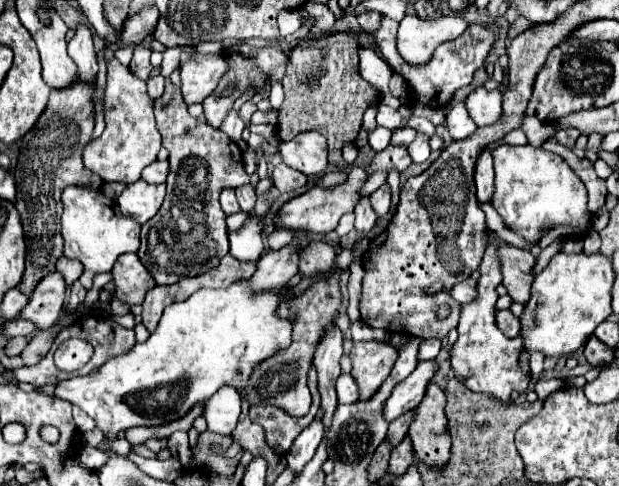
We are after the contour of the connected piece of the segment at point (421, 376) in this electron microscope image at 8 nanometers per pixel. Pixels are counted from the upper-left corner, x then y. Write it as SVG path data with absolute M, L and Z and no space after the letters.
M421 361L417 365L417 369L393 389L391 397L385 401L385 407L383 407L383 415L385 415L387 423L391 423L393 419L397 419L403 413L411 411L413 407L417 407L417 403L425 395L425 389L427 389L431 377L435 375L435 371L437 371L435 361Z

